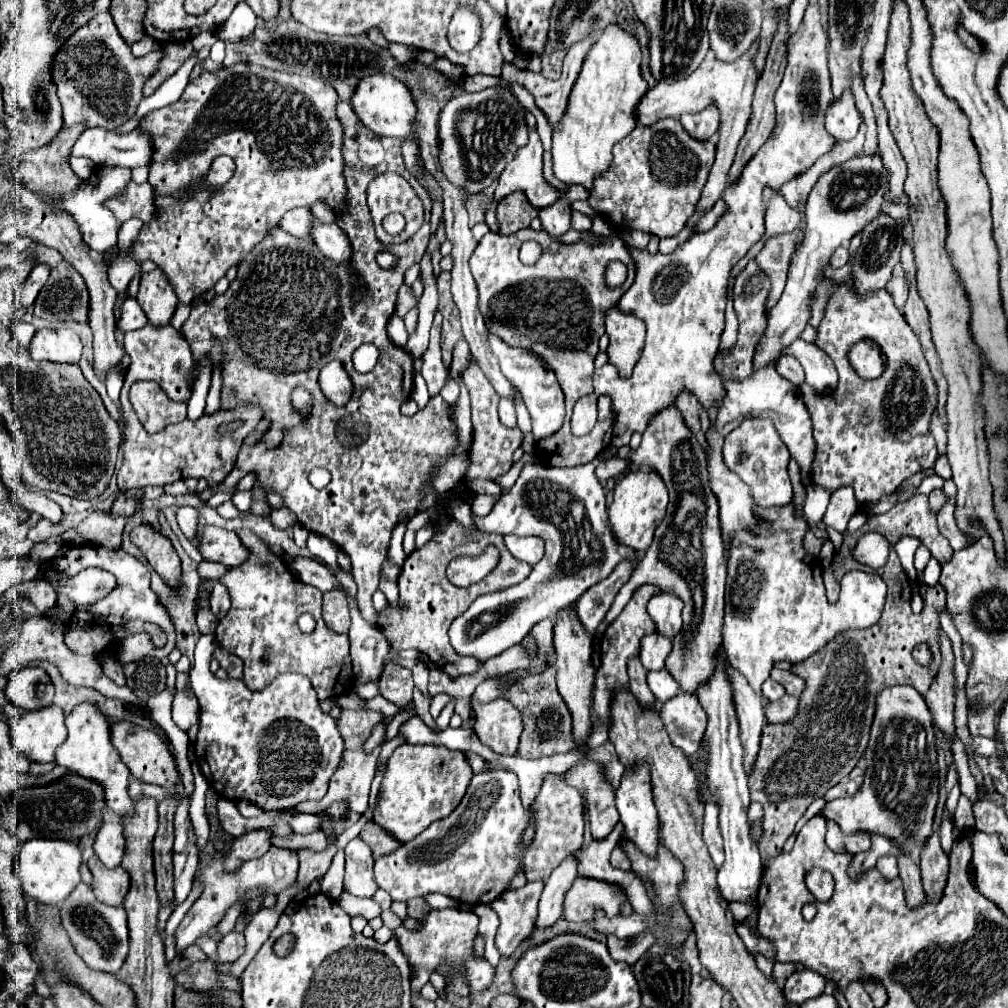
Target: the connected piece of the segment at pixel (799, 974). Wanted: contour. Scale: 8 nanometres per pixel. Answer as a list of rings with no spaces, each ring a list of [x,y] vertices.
[[[798,968],[784,984],[784,998],[790,1004],[802,1004],[814,996],[820,996],[826,988],[826,980],[814,972],[814,970],[806,970],[806,968]]]

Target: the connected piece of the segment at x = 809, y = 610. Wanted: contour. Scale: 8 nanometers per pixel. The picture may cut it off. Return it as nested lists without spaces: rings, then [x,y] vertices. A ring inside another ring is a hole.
[[[788,504],[784,508],[762,508],[762,506],[756,506],[754,508],[754,514],[758,516],[758,530],[742,530],[742,532],[732,532],[730,534],[730,558],[728,558],[728,582],[726,582],[726,614],[724,614],[724,642],[722,642],[722,648],[726,652],[726,660],[738,668],[748,680],[750,680],[750,686],[760,694],[760,686],[762,686],[762,680],[766,680],[770,676],[770,670],[772,670],[772,664],[776,660],[788,660],[788,662],[802,662],[806,658],[810,658],[812,654],[816,654],[820,648],[824,648],[836,634],[848,630],[848,628],[866,628],[870,627],[880,619],[883,611],[883,607],[886,601],[887,586],[885,582],[882,582],[882,578],[874,572],[860,572],[860,570],[854,570],[854,572],[848,572],[844,578],[842,578],[842,590],[840,590],[840,600],[836,603],[830,603],[826,600],[826,590],[824,590],[824,584],[822,584],[823,567],[819,562],[815,562],[814,559],[803,549],[803,538],[806,534],[806,520],[804,518],[796,518],[794,516],[794,506]],[[746,564],[746,574],[750,572],[750,566],[754,564],[756,568],[760,568],[760,576],[744,576],[738,572],[740,566]]]

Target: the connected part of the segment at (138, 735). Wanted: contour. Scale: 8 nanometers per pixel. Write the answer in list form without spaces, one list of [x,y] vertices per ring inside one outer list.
[[[130,720],[114,722],[114,724],[110,724],[110,730],[112,730],[114,748],[118,748],[118,752],[122,756],[122,762],[130,768],[130,774],[134,778],[138,778],[140,782],[146,782],[146,784],[162,786],[166,790],[176,790],[176,786],[180,784],[176,764],[174,764],[170,752],[168,752],[168,746],[152,730],[148,730],[144,726],[138,726]]]

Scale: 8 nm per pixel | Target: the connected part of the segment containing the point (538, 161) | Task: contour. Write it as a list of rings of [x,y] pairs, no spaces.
[[[530,132],[530,142],[518,150],[518,156],[504,168],[504,172],[500,174],[500,180],[498,180],[498,186],[496,186],[496,192],[494,192],[494,202],[492,206],[486,210],[486,224],[488,228],[498,234],[498,220],[496,220],[496,206],[500,204],[500,200],[504,200],[506,196],[510,196],[512,192],[524,192],[528,202],[534,206],[534,208],[544,208],[548,204],[554,204],[558,198],[566,198],[568,202],[576,202],[576,200],[588,200],[588,192],[580,186],[570,186],[568,192],[560,192],[558,188],[552,188],[544,176],[542,176],[542,142],[538,138],[538,132]]]

